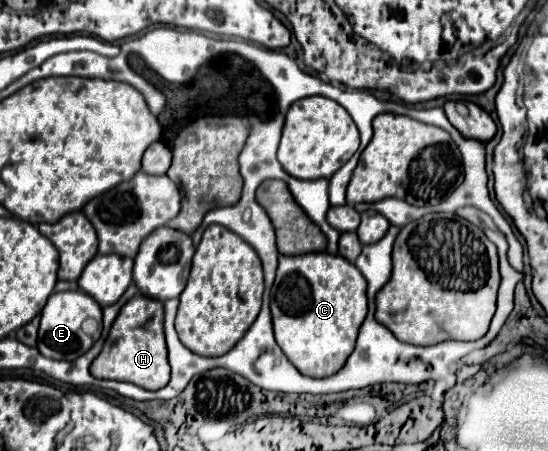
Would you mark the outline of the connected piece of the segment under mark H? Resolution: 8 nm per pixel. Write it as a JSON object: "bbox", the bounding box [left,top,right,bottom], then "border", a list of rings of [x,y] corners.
{"bbox":[90,294,170,390],"border":[[[136,294],[122,306],[118,318],[114,320],[110,334],[104,342],[102,352],[90,364],[90,372],[96,378],[132,382],[144,390],[160,390],[170,380],[170,364],[164,342],[164,308],[162,302]]]}

